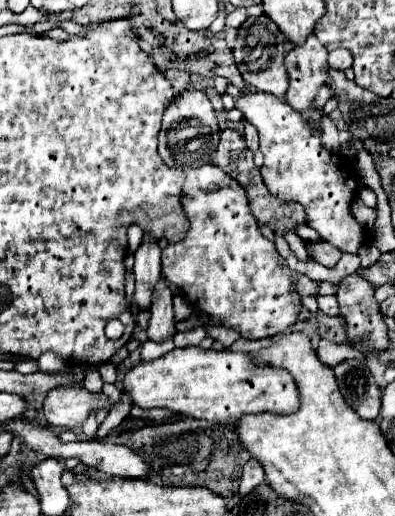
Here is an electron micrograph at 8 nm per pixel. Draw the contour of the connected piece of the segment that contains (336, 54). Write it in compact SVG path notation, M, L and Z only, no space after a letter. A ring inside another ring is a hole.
M334 49L328 53L328 65L332 69L346 71L348 67L352 67L352 53L348 49Z

